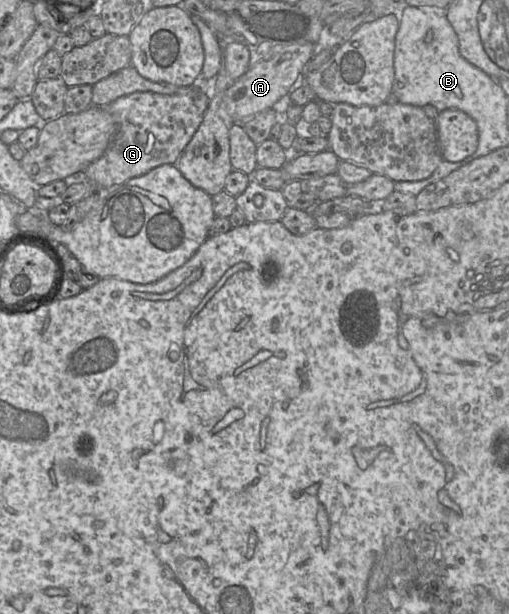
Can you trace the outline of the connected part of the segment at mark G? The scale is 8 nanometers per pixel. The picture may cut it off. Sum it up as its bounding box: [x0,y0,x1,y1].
[85,78,211,191]

